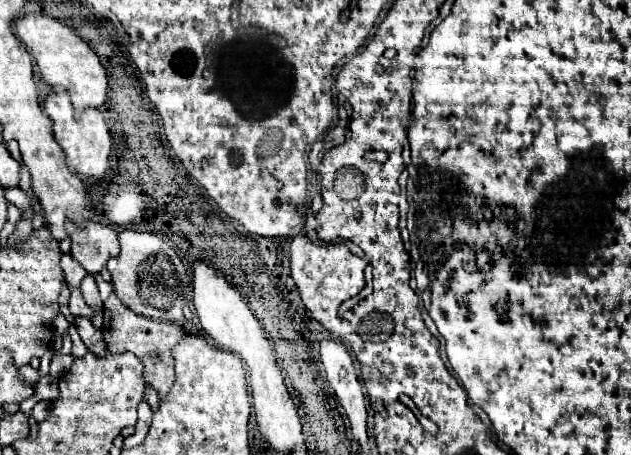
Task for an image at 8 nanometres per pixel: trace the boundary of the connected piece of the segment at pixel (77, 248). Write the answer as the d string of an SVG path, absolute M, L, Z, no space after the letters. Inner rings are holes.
M87 222L85 228L67 224L67 234L71 238L71 256L89 272L99 274L107 260L119 252L117 230L113 226Z

